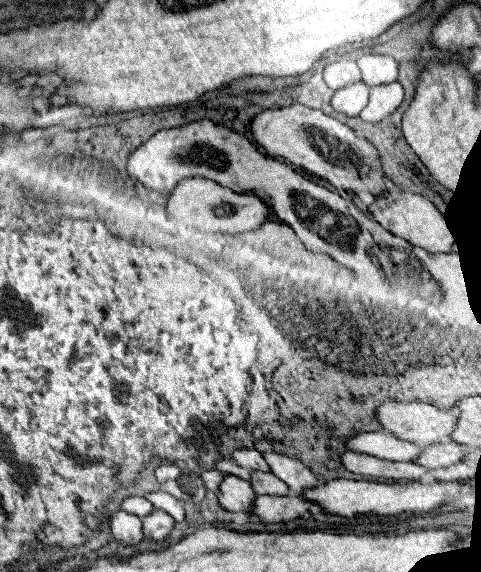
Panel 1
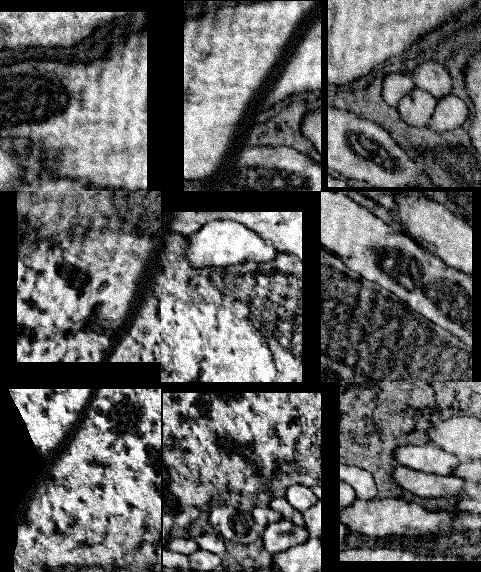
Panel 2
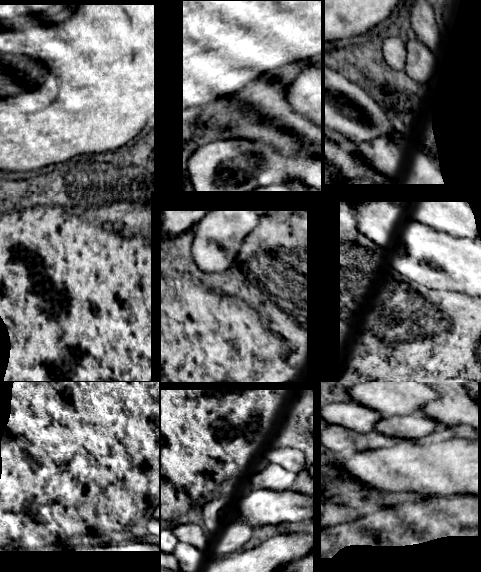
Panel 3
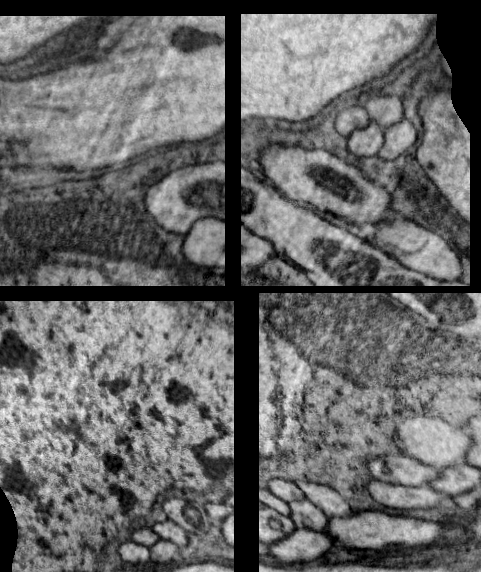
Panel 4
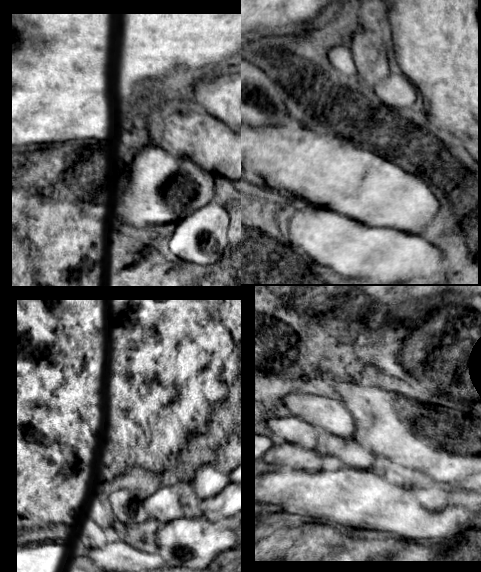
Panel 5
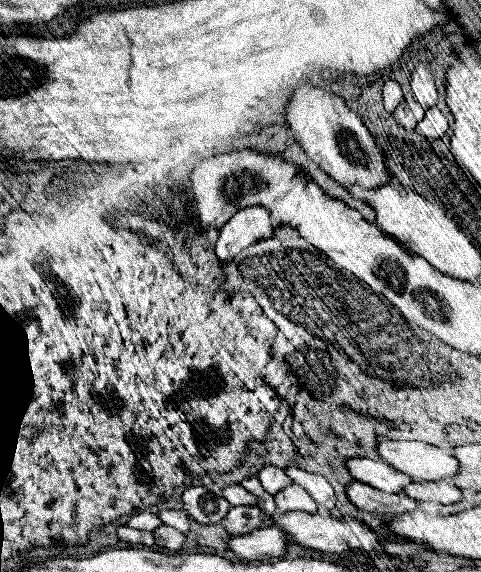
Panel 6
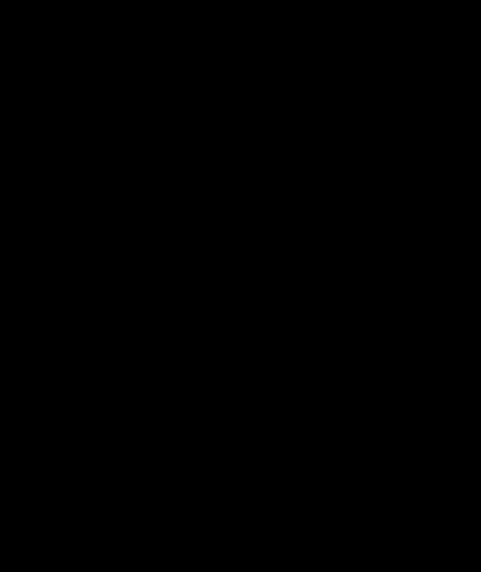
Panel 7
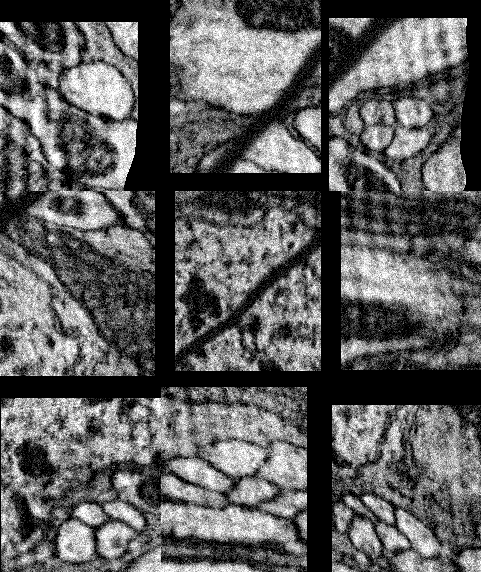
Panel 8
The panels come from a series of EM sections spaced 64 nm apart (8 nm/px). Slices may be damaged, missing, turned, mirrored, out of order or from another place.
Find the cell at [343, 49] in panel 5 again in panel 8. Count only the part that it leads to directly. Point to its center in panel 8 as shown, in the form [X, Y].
[373, 112]

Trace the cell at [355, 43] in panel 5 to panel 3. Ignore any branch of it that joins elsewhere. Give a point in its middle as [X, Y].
[422, 62]

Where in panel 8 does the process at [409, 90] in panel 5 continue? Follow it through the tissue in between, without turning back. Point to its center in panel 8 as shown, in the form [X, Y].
[409, 142]

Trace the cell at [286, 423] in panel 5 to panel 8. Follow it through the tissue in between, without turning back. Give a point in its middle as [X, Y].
[196, 470]

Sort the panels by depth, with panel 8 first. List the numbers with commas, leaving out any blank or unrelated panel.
8, 1, 4, 2, 6, 3, 5

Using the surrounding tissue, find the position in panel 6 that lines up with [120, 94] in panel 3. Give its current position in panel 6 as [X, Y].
[119, 108]

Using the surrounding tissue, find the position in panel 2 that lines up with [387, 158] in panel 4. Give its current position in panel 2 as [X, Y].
[439, 139]

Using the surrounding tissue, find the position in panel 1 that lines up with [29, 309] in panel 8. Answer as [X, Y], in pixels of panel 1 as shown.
[211, 323]

